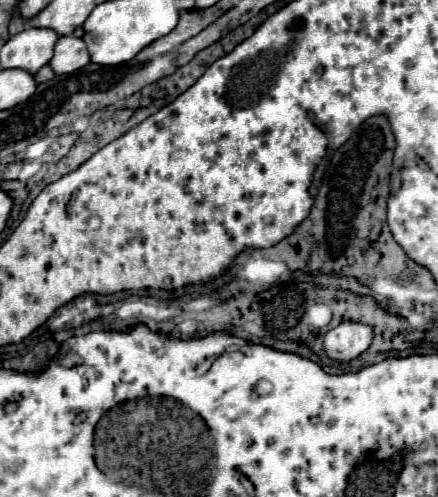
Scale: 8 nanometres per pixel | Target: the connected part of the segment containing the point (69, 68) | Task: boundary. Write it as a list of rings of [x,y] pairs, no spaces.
[[[62,36],[56,42],[50,66],[56,74],[72,74],[90,62],[90,54],[82,38]]]

